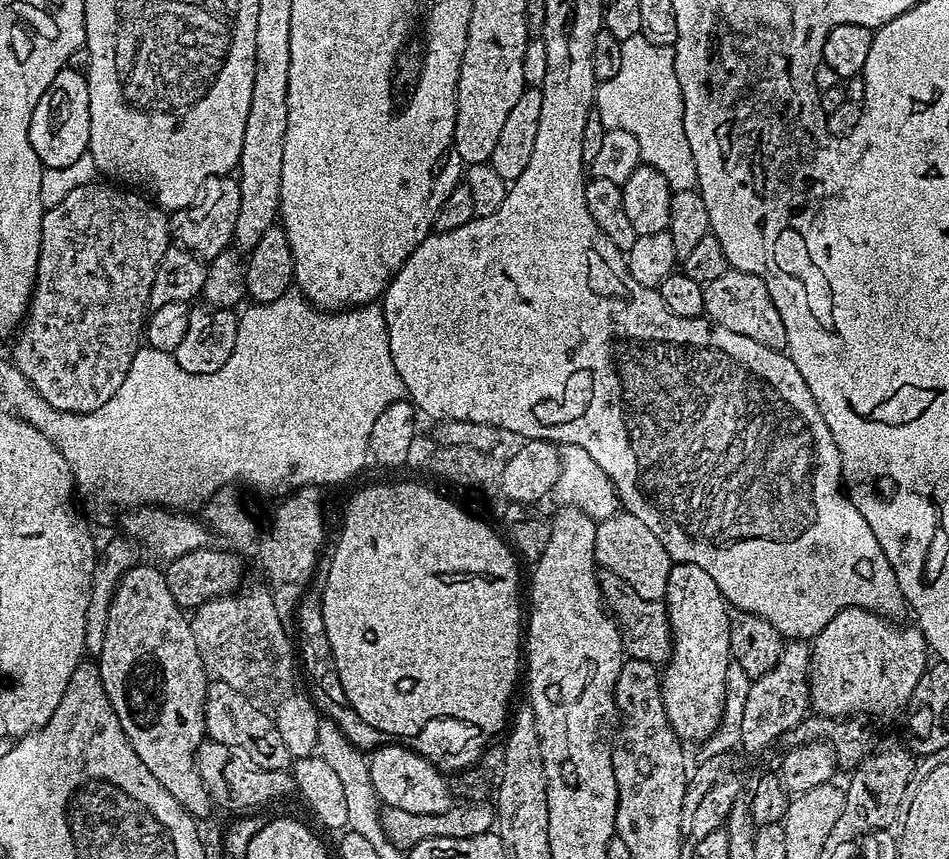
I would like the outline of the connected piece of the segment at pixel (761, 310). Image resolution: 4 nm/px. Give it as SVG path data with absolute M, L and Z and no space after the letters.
M729 270L722 278L714 278L714 282L705 284L704 310L712 323L721 324L726 330L734 330L734 334L743 334L745 338L754 338L754 342L762 342L762 346L770 346L770 350L784 352L788 347L782 314L778 314L778 306L774 306L766 282L754 274Z

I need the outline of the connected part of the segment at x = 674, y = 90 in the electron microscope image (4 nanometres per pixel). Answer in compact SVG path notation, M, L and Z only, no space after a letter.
M643 35L621 40L620 45L622 63L618 66L618 74L614 74L614 78L609 80L599 81L596 90L594 110L601 116L602 126L605 129L626 130L626 134L634 134L634 138L638 138L641 161L659 170L662 178L666 178L668 189L672 193L695 189L696 167L694 154L690 154L690 141L686 138L682 86L678 86L678 74L674 70L675 51L666 45L650 45Z

